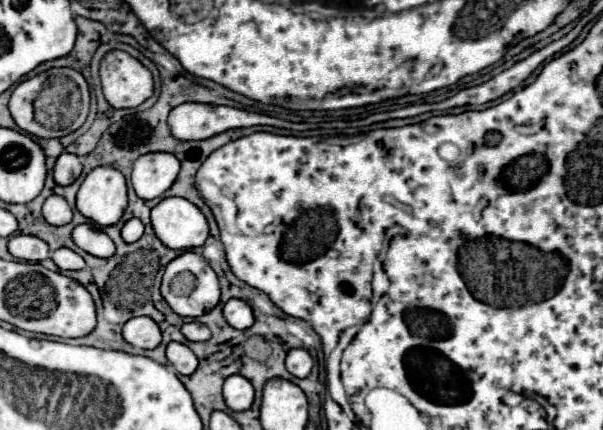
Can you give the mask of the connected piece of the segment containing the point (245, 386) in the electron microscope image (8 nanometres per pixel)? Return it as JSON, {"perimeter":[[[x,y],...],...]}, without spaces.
{"perimeter":[[[229,376],[223,384],[223,396],[231,410],[243,412],[253,404],[253,384],[245,376]]]}

